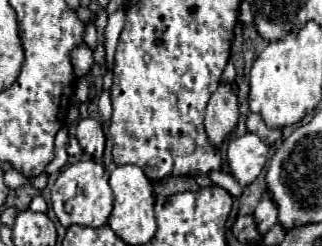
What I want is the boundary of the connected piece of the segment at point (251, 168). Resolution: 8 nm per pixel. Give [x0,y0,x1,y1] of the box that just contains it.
[227,132,269,186]

